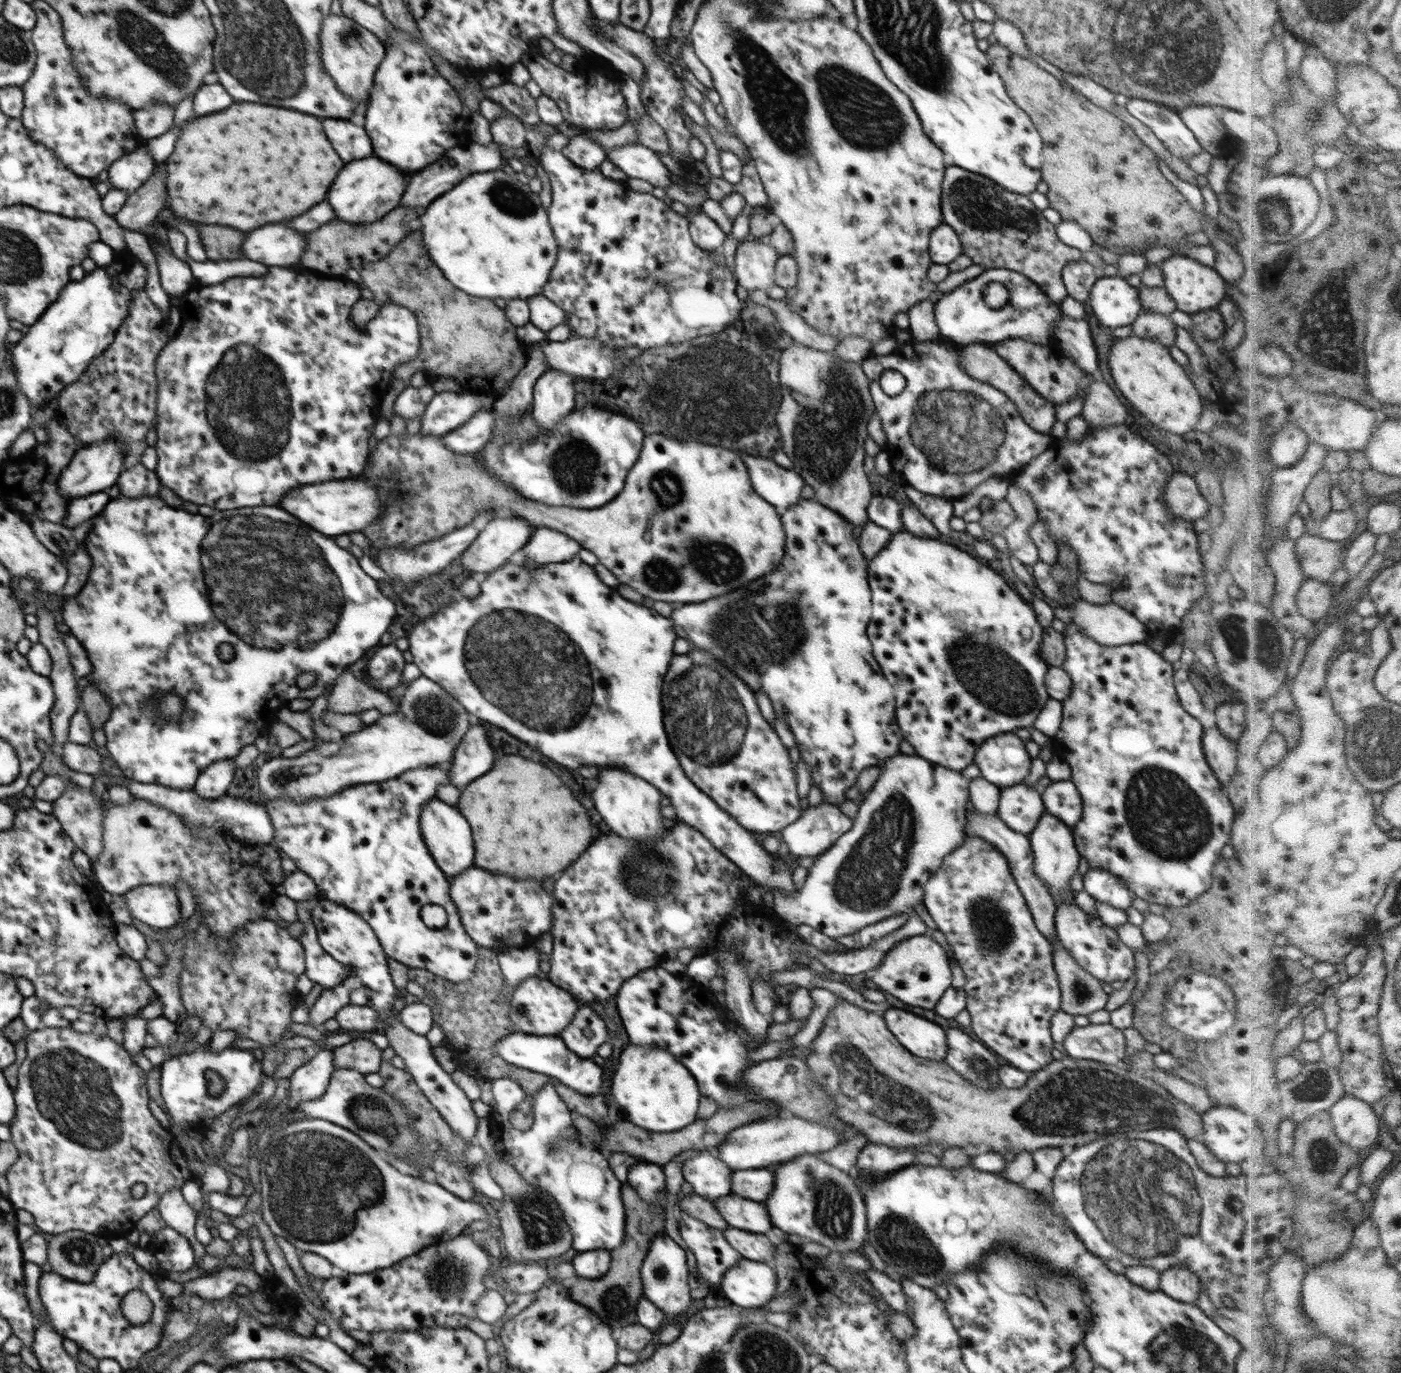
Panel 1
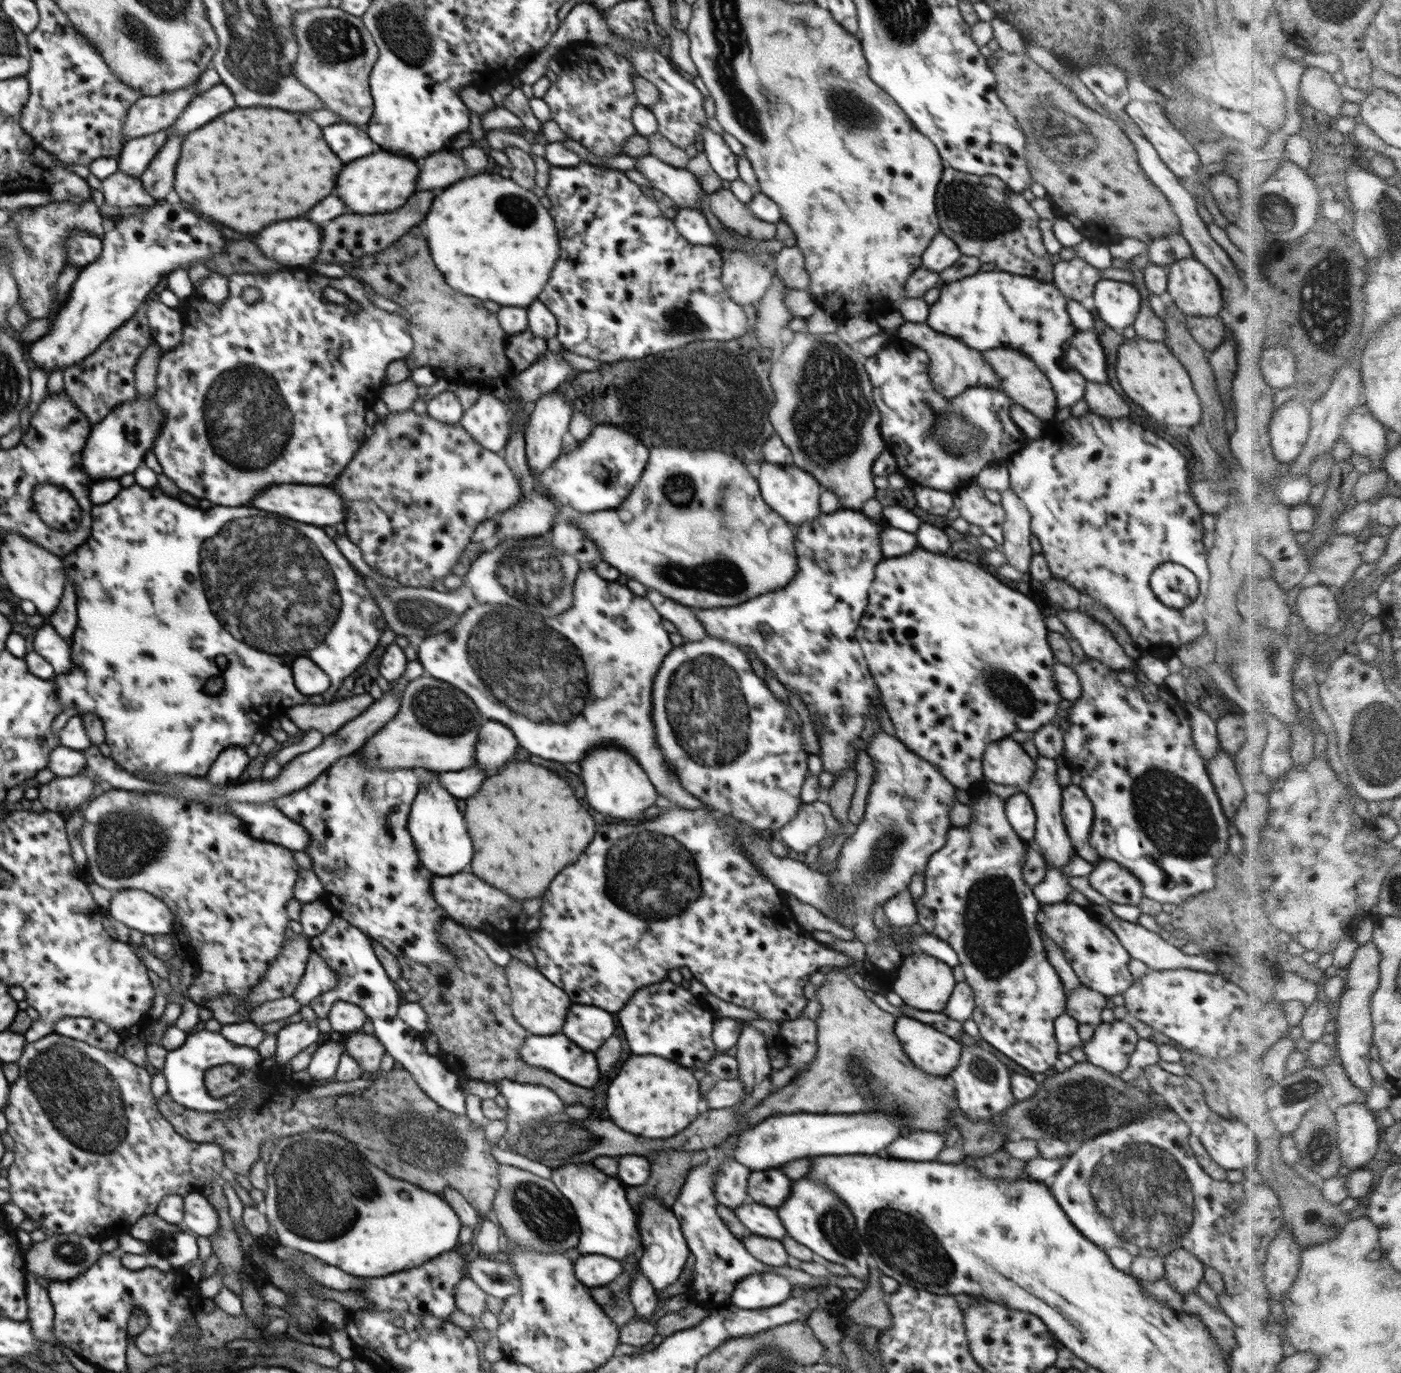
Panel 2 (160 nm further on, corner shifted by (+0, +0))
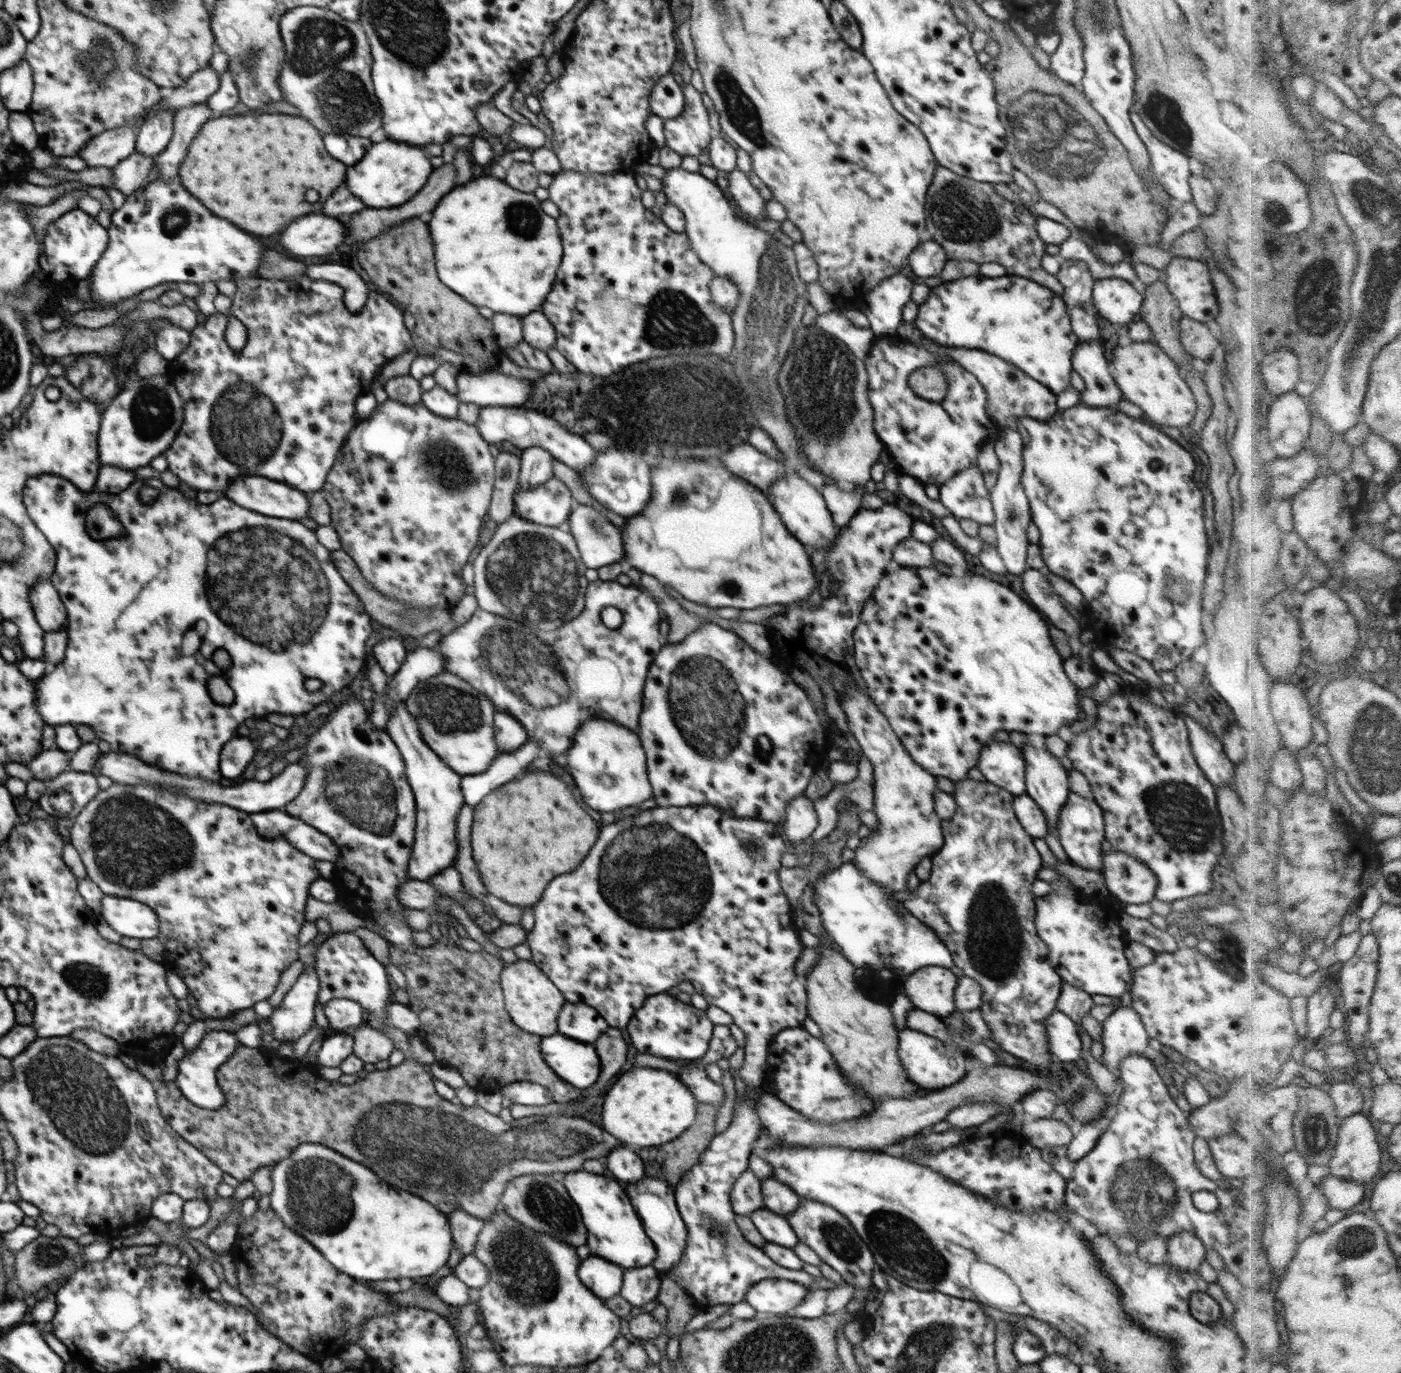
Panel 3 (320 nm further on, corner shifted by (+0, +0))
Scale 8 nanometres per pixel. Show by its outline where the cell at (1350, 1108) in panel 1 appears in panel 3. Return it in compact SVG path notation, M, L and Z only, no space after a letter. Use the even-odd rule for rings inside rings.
M1359 1112L1341 1125L1341 1139L1337 1146L1337 1154L1333 1158L1331 1169L1334 1175L1357 1180L1366 1184L1375 1184L1374 1176L1382 1170L1382 1144L1378 1142L1378 1132L1370 1120L1368 1112Z

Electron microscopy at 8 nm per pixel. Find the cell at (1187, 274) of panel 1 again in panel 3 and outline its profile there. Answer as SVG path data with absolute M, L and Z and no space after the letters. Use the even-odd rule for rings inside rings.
M1173 256L1164 272L1175 307L1182 315L1213 325L1219 306L1206 262Z

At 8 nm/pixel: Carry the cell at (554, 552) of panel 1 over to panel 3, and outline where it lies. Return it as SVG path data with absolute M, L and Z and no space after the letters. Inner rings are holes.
M580 504L571 512L565 527L572 534L586 569L598 570L622 561L625 547L618 528L592 506Z

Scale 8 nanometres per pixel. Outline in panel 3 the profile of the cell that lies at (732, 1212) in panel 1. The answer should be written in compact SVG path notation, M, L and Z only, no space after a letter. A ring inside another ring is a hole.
M762 1208L755 1210L749 1215L754 1226L767 1242L776 1243L791 1248L798 1244L798 1238L794 1234L794 1229L790 1226L786 1216L782 1216Z

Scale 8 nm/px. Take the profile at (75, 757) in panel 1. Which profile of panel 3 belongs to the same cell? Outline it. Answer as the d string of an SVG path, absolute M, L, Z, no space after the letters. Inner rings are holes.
M53 747L42 751L25 766L34 779L47 782L66 771L70 756L70 753Z

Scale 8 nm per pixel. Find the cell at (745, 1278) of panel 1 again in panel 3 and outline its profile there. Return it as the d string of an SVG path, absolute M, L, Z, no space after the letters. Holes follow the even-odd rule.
M764 1279L745 1294L745 1300L758 1313L784 1315L800 1306L812 1289L784 1279Z

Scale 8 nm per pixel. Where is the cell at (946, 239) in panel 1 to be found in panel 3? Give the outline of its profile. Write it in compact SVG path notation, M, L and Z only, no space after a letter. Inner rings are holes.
M924 240L909 254L907 265L920 281L924 278L940 277L946 261L945 250L938 243Z

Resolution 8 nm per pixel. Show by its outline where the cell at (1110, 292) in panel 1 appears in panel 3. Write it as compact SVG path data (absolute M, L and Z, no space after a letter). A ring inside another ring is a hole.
M1095 279L1091 301L1099 316L1112 324L1130 324L1140 314L1143 295L1124 279Z

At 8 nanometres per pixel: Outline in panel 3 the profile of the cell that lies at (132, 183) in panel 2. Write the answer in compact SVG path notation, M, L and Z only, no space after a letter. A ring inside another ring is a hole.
M135 151L112 169L113 177L110 187L116 188L125 197L129 197L130 194L135 193L135 190L142 187L142 182L150 174L152 165L154 165L153 158Z

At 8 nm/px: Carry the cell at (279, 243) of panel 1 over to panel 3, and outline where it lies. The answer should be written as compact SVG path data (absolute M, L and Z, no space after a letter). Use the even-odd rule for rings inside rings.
M308 214L288 224L284 234L280 234L280 244L284 242L286 256L304 260L306 256L332 254L344 243L346 232L346 226L338 218Z

